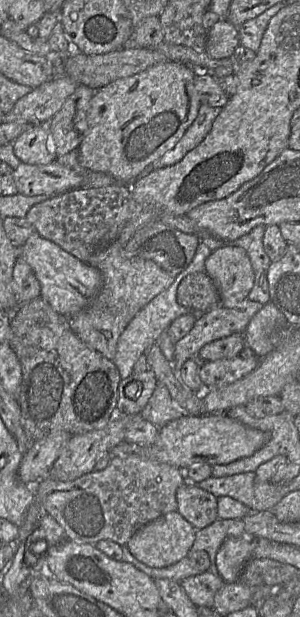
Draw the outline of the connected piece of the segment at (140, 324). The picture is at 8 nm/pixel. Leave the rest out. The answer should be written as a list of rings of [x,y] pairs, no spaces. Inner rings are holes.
[[[186,271],[175,276],[171,286],[152,299],[128,324],[117,343],[117,352],[113,362],[117,366],[122,379],[128,378],[134,373],[134,365],[147,349],[157,342],[160,335],[172,324],[174,320],[184,314],[191,313],[187,307],[177,302],[177,289],[182,279],[186,277]]]

